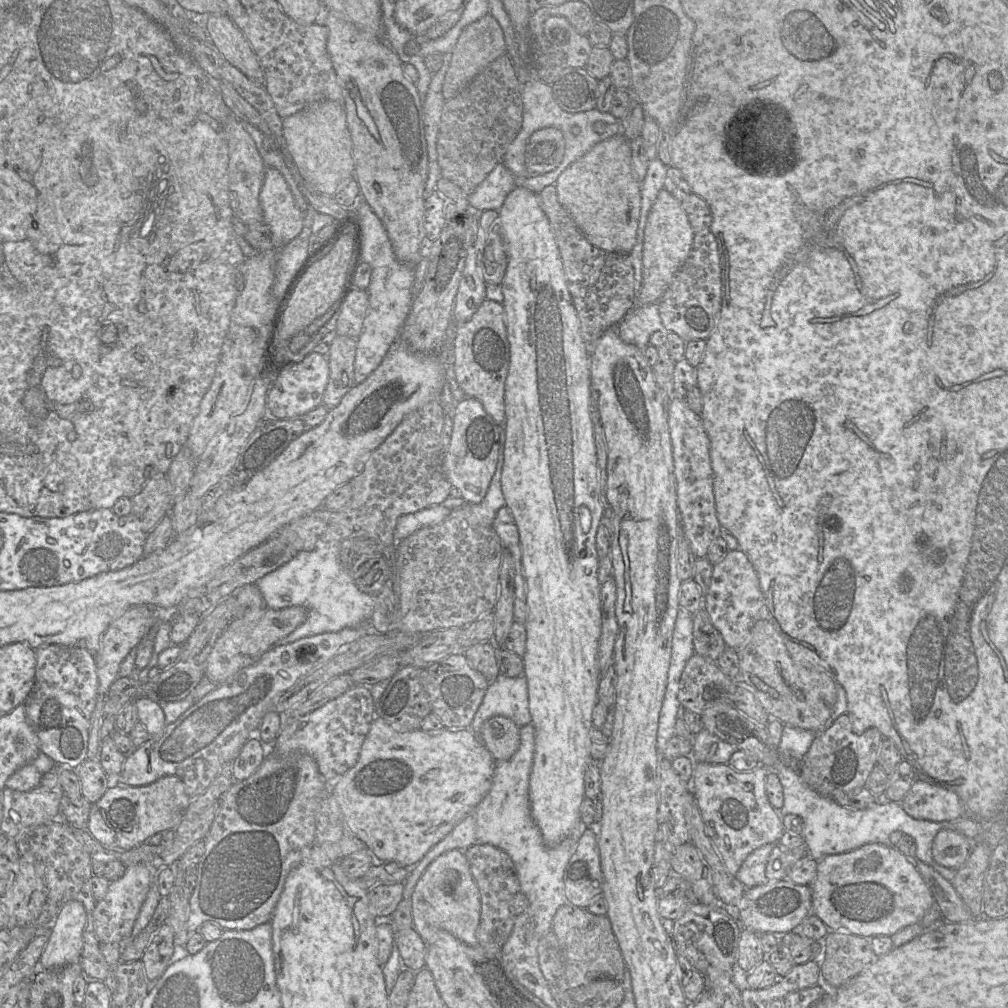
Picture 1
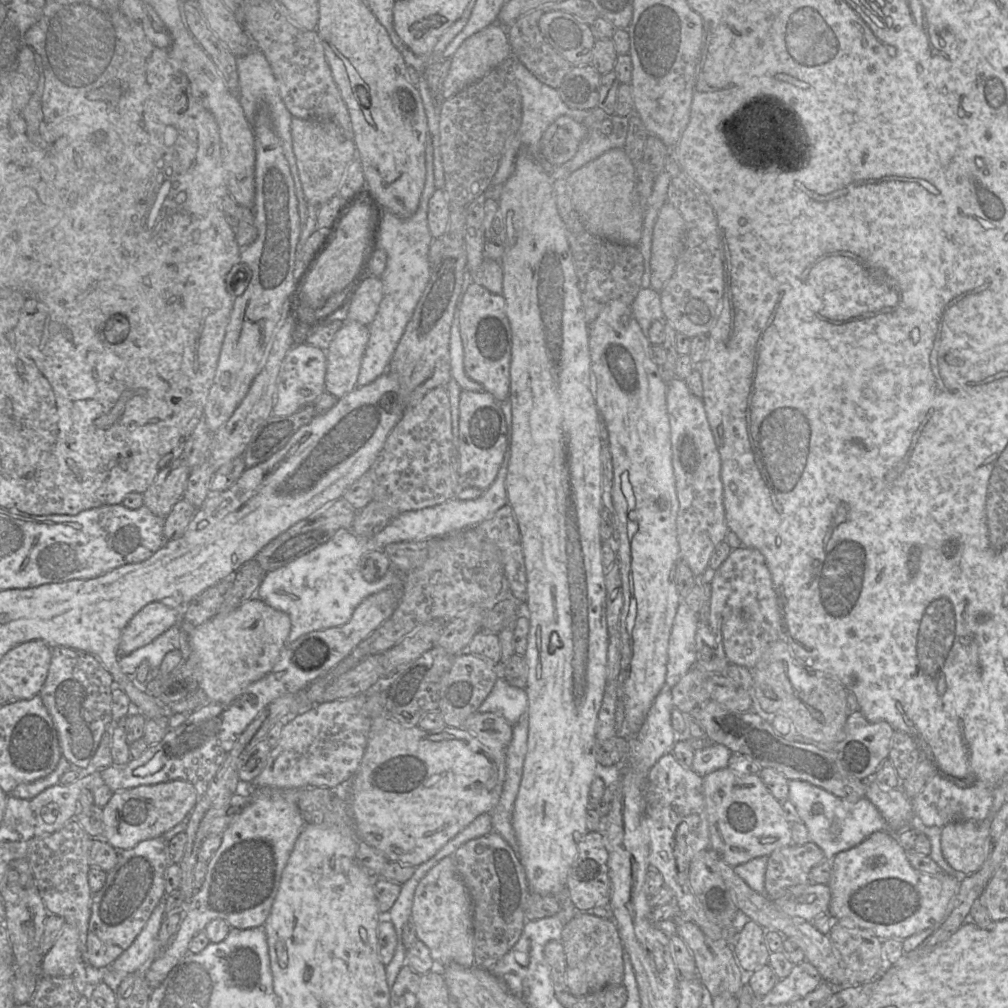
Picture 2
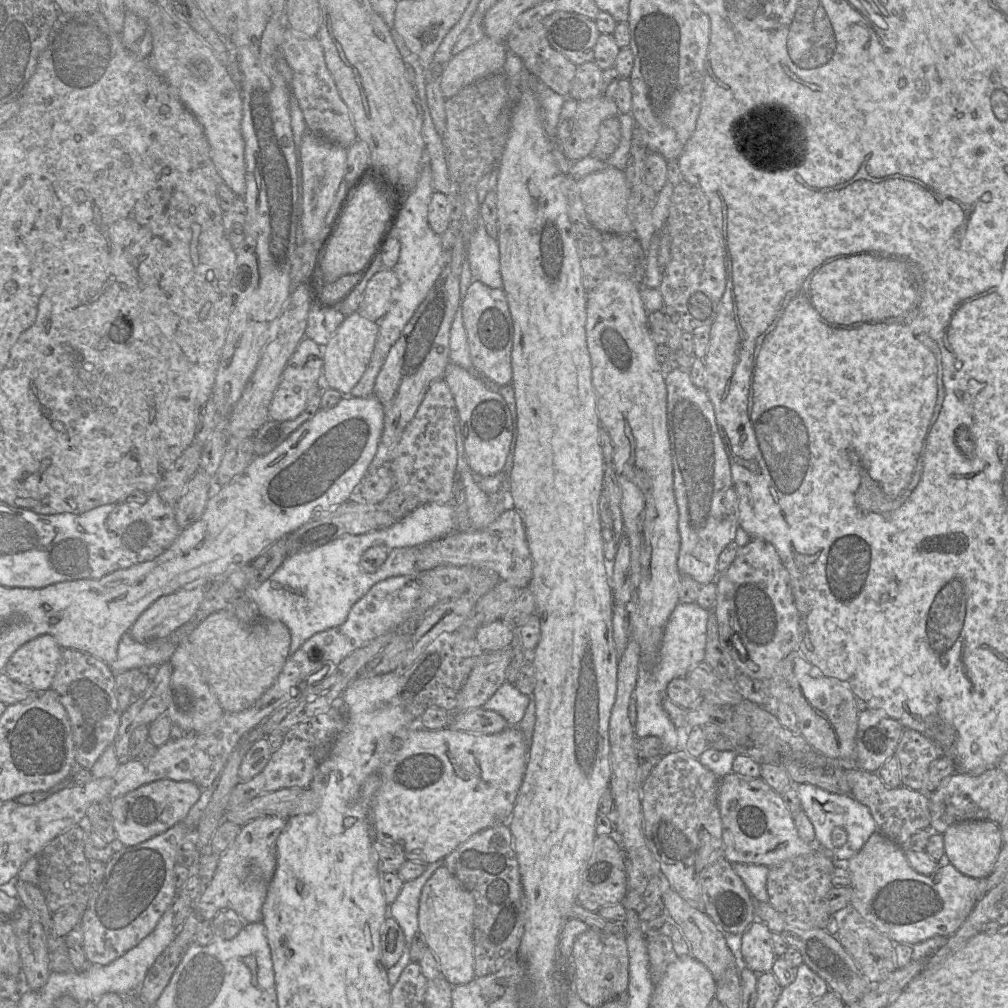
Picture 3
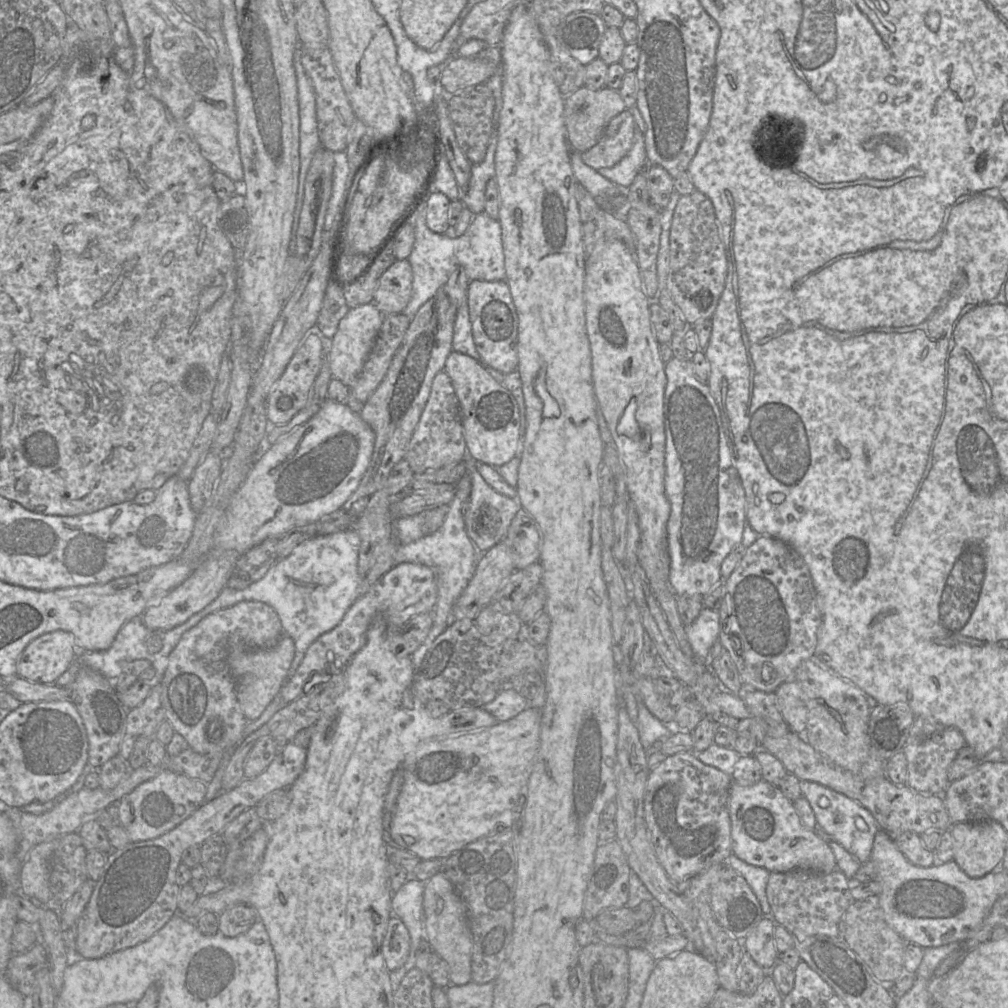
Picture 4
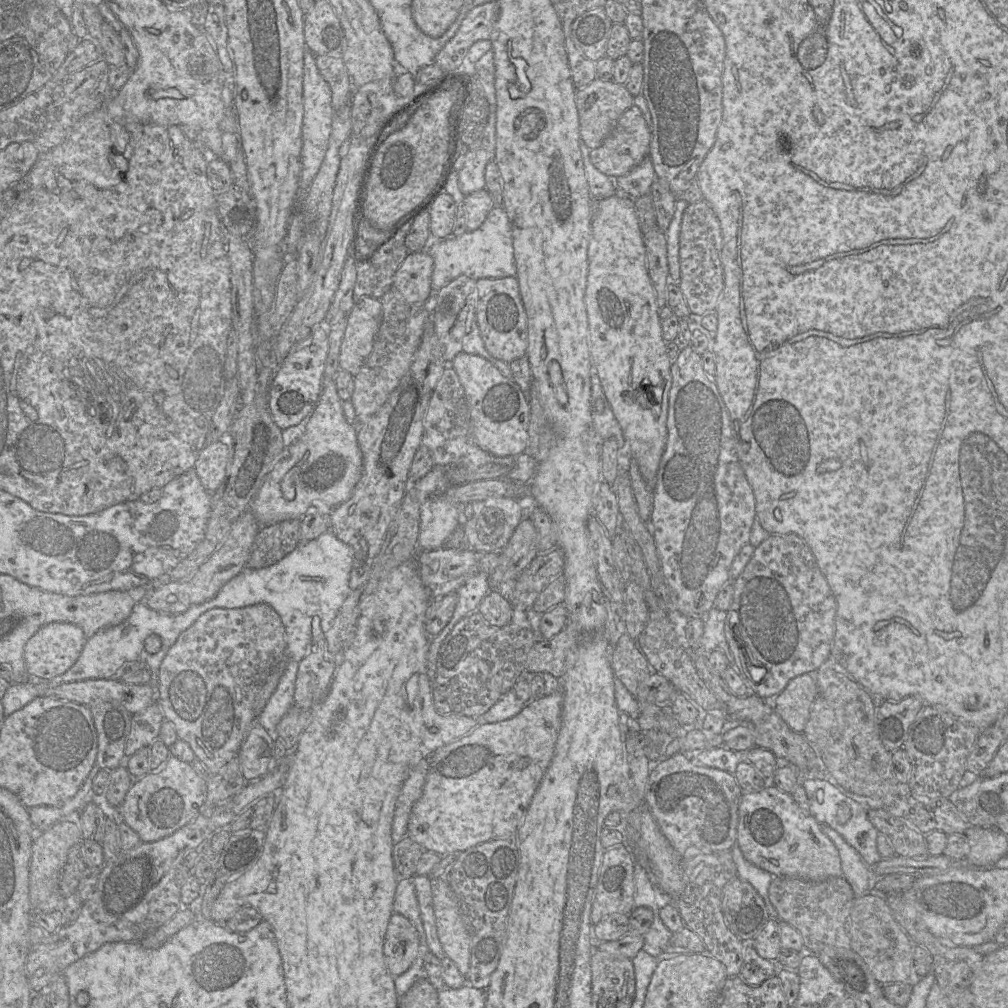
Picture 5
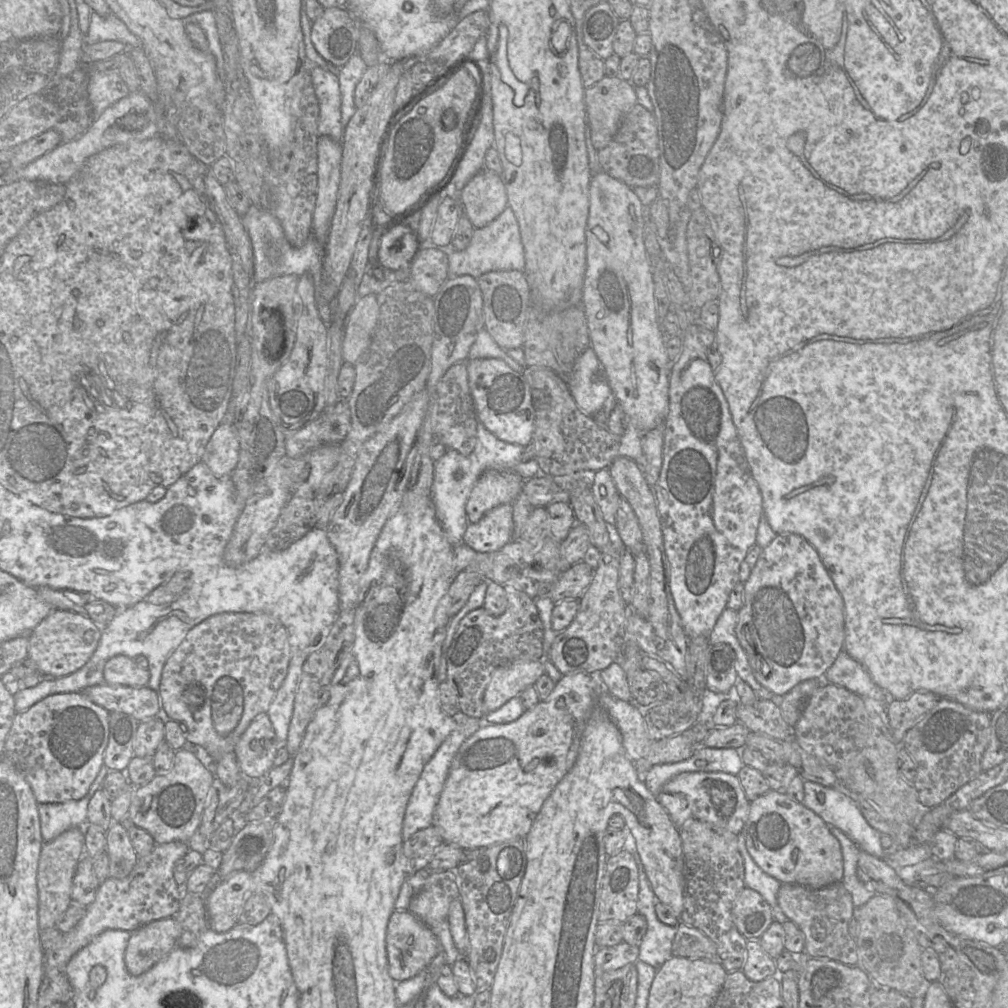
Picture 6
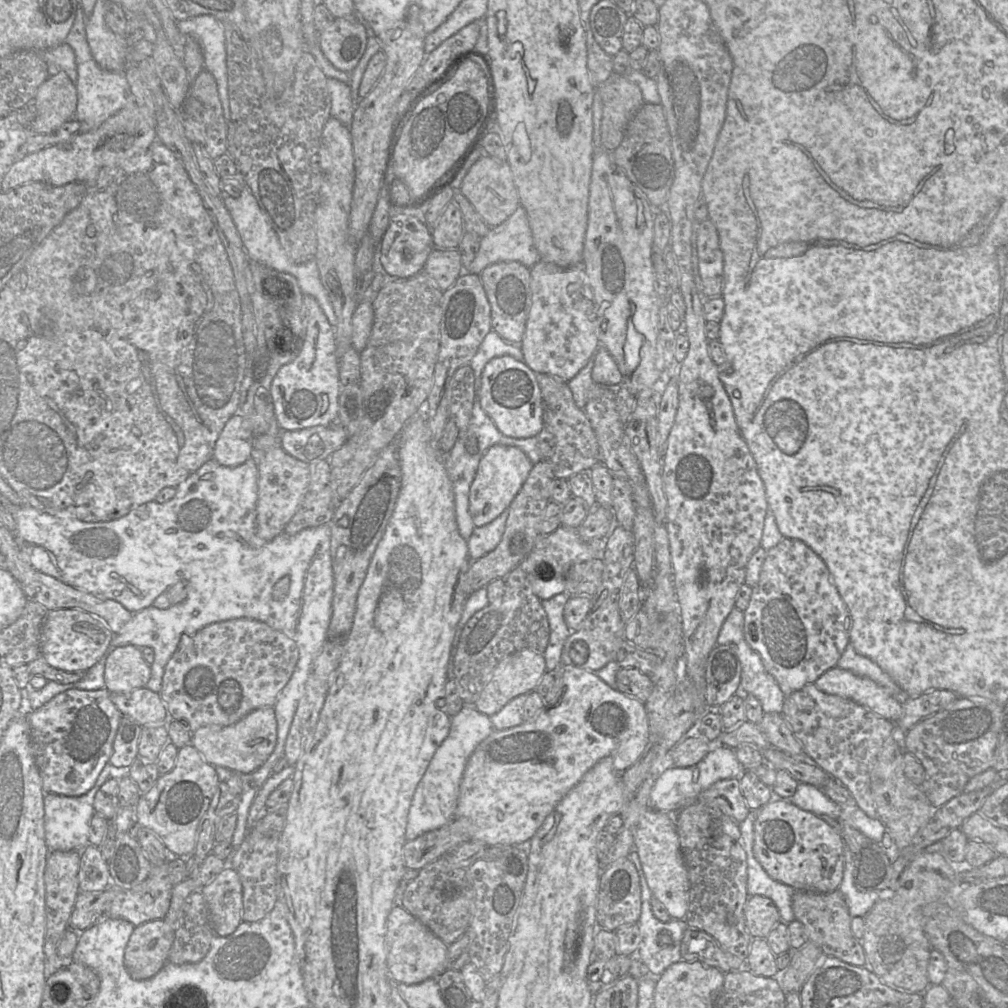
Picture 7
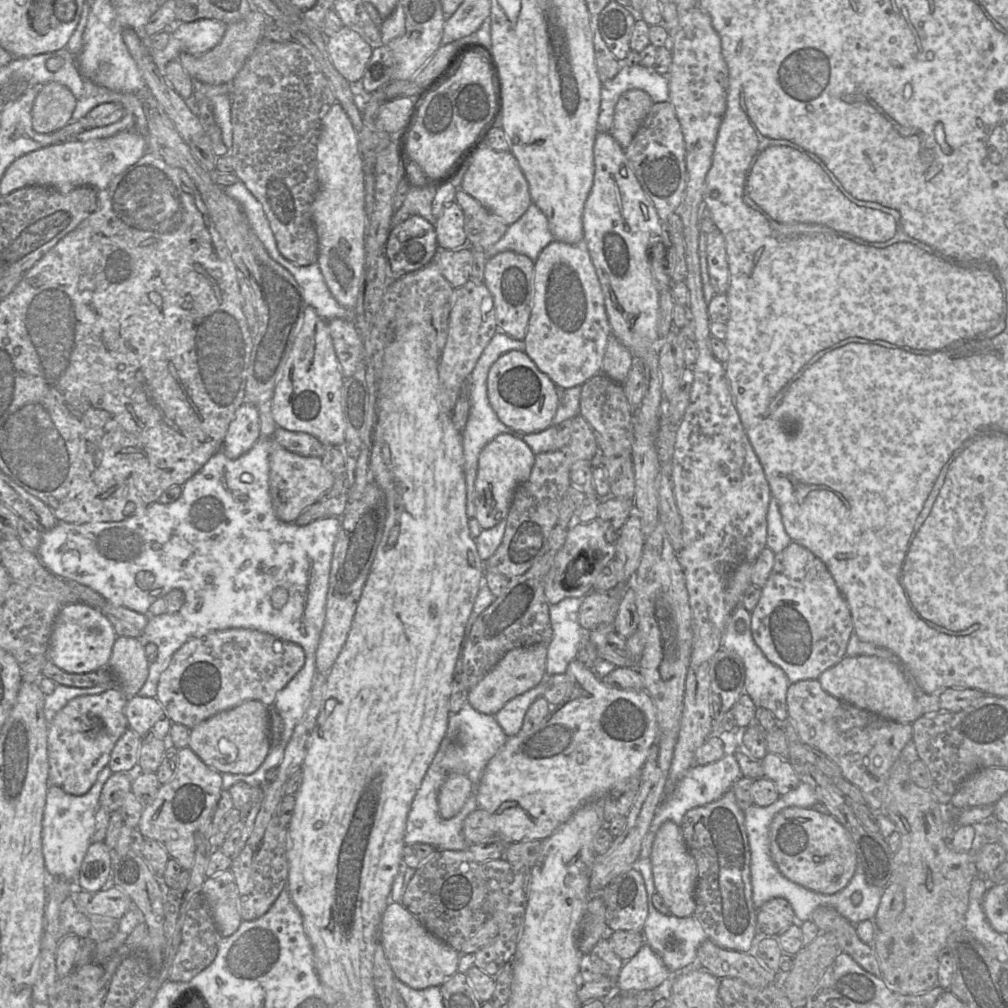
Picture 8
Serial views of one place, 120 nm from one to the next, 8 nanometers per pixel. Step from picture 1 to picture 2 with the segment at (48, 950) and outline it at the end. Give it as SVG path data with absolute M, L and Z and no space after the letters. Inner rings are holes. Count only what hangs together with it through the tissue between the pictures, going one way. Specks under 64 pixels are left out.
M65 923L55 944L42 959L42 974L51 977L71 977L79 959L78 931L75 926Z

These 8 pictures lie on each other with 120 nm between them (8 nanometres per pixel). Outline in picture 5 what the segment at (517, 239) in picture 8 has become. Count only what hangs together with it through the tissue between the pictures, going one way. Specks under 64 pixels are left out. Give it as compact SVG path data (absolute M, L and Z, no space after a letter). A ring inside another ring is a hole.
M494 206L491 209L491 211L488 213L485 221L481 224L481 226L478 229L471 231L471 232L465 232L464 234L462 234L460 236L454 236L452 234L443 240L434 241L434 243L431 245L430 248L424 249L424 250L427 250L428 253L432 256L432 258L434 260L434 268L433 268L432 277L431 277L431 287L432 287L433 293L432 293L431 297L425 302L425 303L429 303L430 306L433 305L433 311L434 311L434 295L435 295L435 293L460 275L467 276L475 281L482 279L482 278L496 279L496 278L516 277L516 264L515 264L515 258L514 258L512 230L511 230L511 225L510 225L508 216L507 216L503 206Z

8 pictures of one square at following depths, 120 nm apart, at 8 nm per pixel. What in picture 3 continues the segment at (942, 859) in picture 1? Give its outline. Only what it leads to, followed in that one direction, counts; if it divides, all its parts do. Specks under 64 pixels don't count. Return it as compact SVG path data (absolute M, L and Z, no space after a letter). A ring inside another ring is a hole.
M972 819L951 824L942 834L945 861L962 874L982 879L988 876L1003 846L999 824L990 820Z

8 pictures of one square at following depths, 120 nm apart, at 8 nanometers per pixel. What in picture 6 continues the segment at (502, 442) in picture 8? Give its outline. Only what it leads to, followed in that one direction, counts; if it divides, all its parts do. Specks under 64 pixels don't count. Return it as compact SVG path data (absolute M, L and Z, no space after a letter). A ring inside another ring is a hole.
M484 472L466 502L468 522L477 523L491 509L503 504L512 504L521 493L525 481L514 472Z

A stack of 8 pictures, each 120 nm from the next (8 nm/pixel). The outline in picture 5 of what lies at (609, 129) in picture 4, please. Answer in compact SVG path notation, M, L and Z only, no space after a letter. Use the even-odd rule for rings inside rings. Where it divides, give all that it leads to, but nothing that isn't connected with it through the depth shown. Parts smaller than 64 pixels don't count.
M633 105L617 121L616 126L603 143L590 151L590 161L601 173L618 178L636 168L645 157L649 157L651 131L641 110Z

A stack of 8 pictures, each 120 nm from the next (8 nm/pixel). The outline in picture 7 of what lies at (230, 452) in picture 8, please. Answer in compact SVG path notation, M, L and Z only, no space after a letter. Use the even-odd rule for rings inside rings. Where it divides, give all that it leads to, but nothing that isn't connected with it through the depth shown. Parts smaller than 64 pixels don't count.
M240 414L233 415L225 424L215 442L213 456L217 463L235 467L251 457L254 435Z

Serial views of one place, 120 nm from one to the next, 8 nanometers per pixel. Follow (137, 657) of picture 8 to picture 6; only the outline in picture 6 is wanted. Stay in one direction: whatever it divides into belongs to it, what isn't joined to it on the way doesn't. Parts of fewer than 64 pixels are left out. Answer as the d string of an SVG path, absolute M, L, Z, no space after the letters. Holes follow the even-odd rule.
M125 655L110 658L103 670L104 683L114 686L142 687L150 679L148 669L142 669L134 660Z

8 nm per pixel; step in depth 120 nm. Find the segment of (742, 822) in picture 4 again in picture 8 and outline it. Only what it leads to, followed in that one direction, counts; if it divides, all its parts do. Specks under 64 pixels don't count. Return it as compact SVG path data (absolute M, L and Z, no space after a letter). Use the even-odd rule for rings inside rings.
M784 808L774 816L769 838L771 857L782 875L812 891L827 895L839 892L856 871L855 845L844 826L831 814L810 808Z

